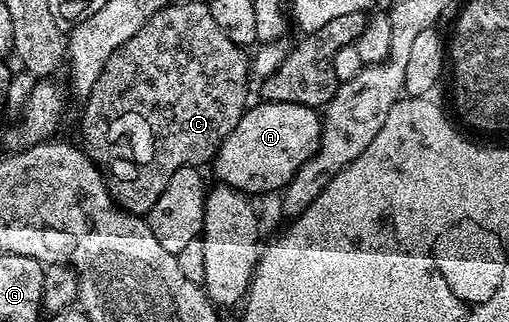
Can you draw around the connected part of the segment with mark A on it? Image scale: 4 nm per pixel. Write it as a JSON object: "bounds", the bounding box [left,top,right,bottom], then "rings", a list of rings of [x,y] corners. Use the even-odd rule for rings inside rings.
{"bounds":[214,103,322,195],"rings":[[[298,103],[259,104],[244,110],[238,127],[226,135],[214,158],[215,180],[245,195],[283,190],[294,179],[298,167],[310,160],[320,146],[322,117],[317,110]]]}

